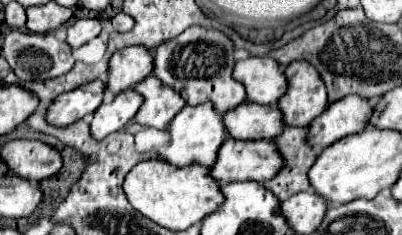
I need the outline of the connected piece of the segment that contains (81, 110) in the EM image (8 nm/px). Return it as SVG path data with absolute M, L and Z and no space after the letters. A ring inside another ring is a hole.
M93 79L89 83L83 83L81 87L59 95L49 111L47 111L47 121L57 127L71 125L83 117L89 117L95 113L95 109L103 103L105 95L105 83L99 79Z

